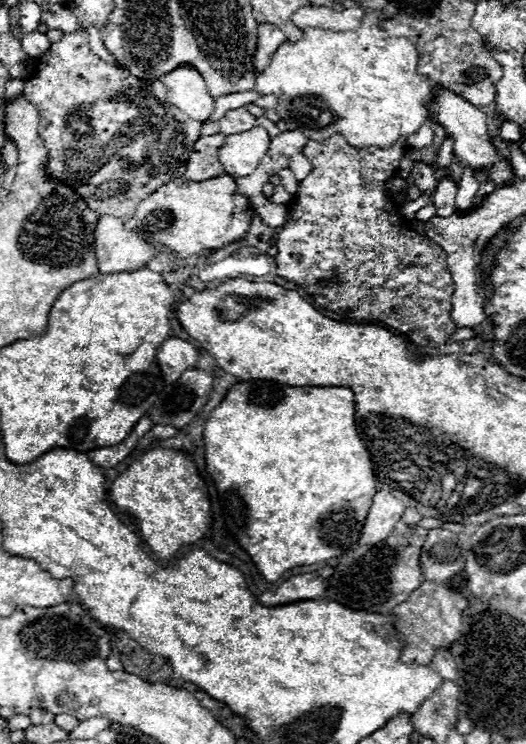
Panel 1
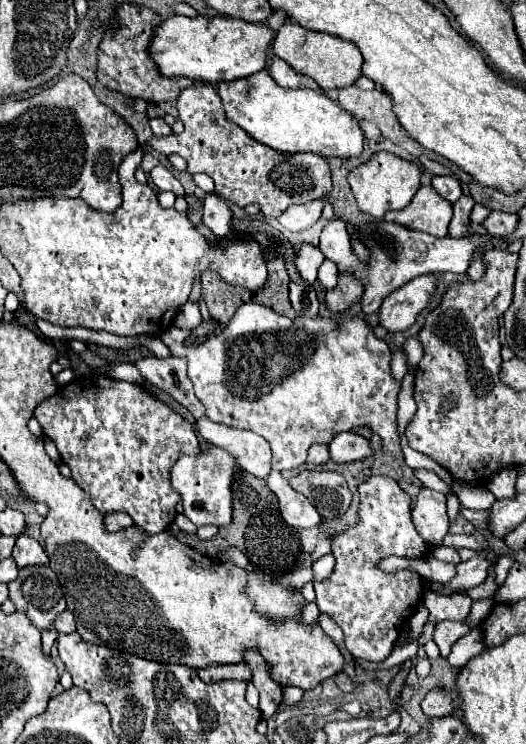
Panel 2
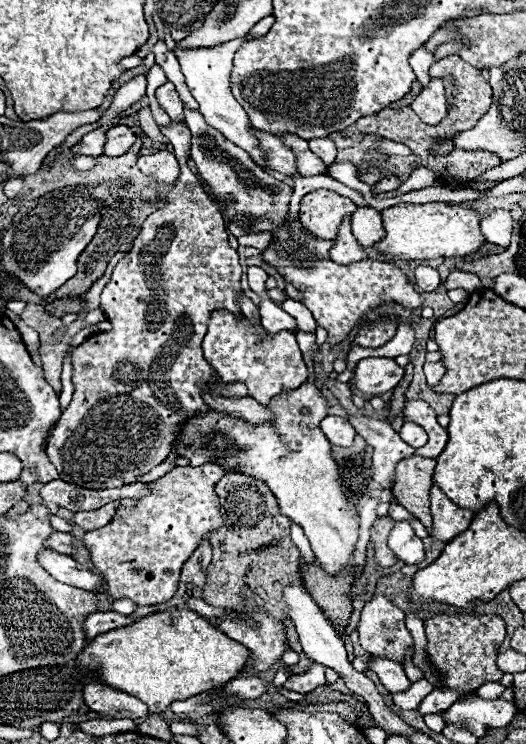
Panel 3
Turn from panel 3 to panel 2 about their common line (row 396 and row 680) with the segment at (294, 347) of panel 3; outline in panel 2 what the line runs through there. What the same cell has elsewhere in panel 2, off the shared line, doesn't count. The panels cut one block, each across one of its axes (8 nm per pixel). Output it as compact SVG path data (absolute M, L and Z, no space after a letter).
M254 650L248 652L246 662L252 666L252 670L256 670L254 682L256 682L256 690L260 692L258 710L262 712L264 718L270 718L276 712L276 708L280 706L282 688L276 682L272 682L272 678L268 676L268 664L264 662L264 658L260 654L256 654Z

